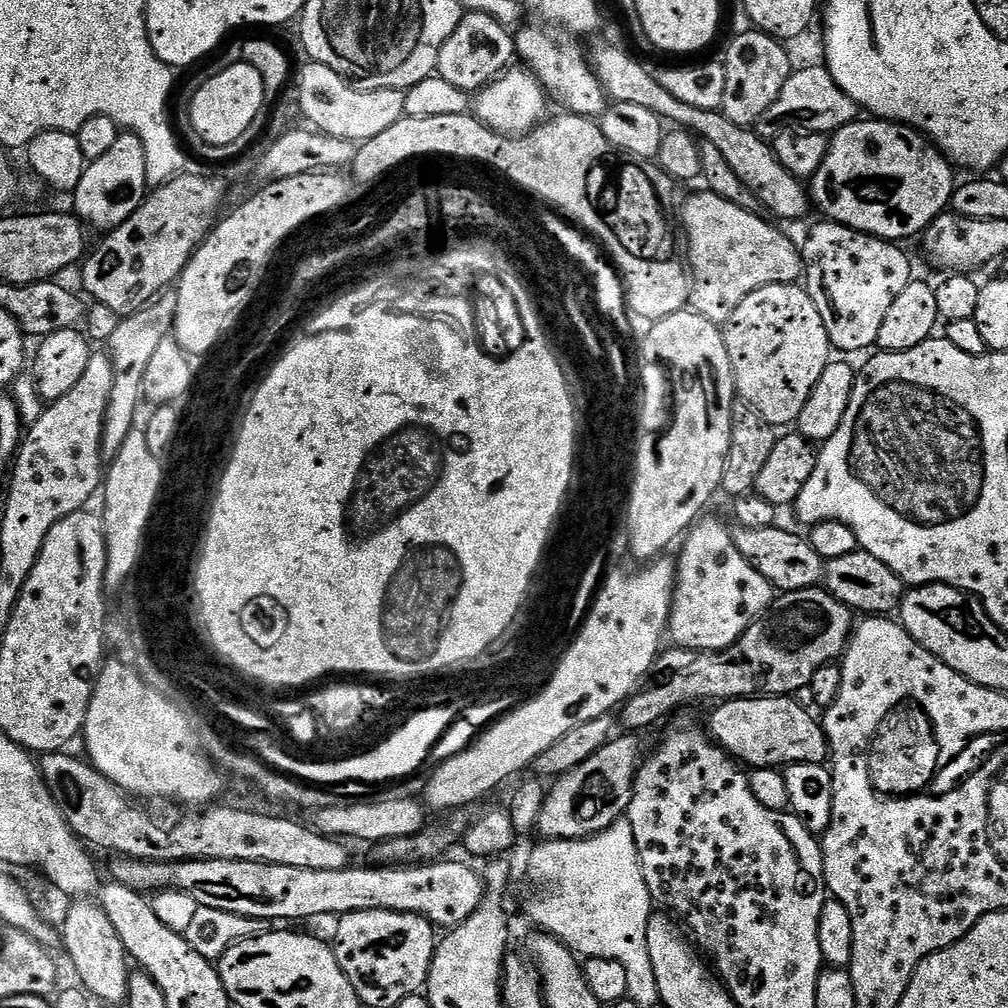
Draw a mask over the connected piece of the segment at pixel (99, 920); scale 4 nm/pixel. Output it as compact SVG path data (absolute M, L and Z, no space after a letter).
M73 903L62 925L62 948L63 951L68 951L68 956L80 975L79 983L89 997L97 1001L105 1000L108 1004L123 1005L127 1001L130 957L122 946L122 938L118 938L118 930L114 930L114 922L106 918L99 904Z

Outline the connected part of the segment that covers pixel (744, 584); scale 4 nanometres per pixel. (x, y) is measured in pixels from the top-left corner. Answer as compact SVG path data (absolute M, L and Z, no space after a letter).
M701 519L687 533L683 544L684 553L678 556L678 579L672 594L667 635L670 640L672 636L671 643L677 648L721 652L734 646L748 627L772 607L773 586L742 558L733 529L728 529L720 520Z

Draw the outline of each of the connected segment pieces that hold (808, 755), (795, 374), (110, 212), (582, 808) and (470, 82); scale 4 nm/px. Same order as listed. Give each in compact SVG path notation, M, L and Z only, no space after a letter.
M750 696L743 700L726 700L715 705L712 712L710 736L729 757L735 758L749 769L778 768L789 764L824 764L829 759L830 749L824 725L811 716L809 709L792 696Z
M799 283L771 284L754 290L754 294L750 294L750 298L745 298L742 306L734 310L732 317L723 325L722 331L726 348L730 350L730 362L734 366L739 399L743 403L745 400L748 403L745 405L751 411L757 412L774 426L795 425L798 414L802 414L802 406L806 406L806 398L810 398L810 390L818 386L818 378L822 378L822 370L826 370L830 362L828 331L807 287Z
M122 132L109 153L91 161L84 169L81 182L72 193L73 211L90 228L109 232L134 214L144 203L149 184L146 178L146 154L142 140L129 132Z
M620 734L602 750L590 754L582 766L574 766L565 776L555 777L556 784L547 789L538 825L541 837L550 840L585 840L606 830L627 813L632 784L640 769L640 739L636 734Z
M465 11L458 22L458 30L454 30L450 38L446 38L438 54L436 72L442 78L446 78L446 82L458 86L458 90L475 94L492 83L497 76L503 76L515 56L516 42L513 33L507 27L490 14Z

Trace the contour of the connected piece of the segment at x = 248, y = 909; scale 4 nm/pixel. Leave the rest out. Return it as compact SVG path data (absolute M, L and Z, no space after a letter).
M116 856L110 876L141 894L176 889L192 895L201 908L226 910L226 914L242 914L251 920L312 920L315 916L339 918L347 912L390 910L425 916L437 929L451 930L466 922L466 918L478 910L486 889L477 869L475 872L468 864L448 859L424 862L419 866L349 866L342 870L302 870L298 866L278 866L266 862L169 862Z

